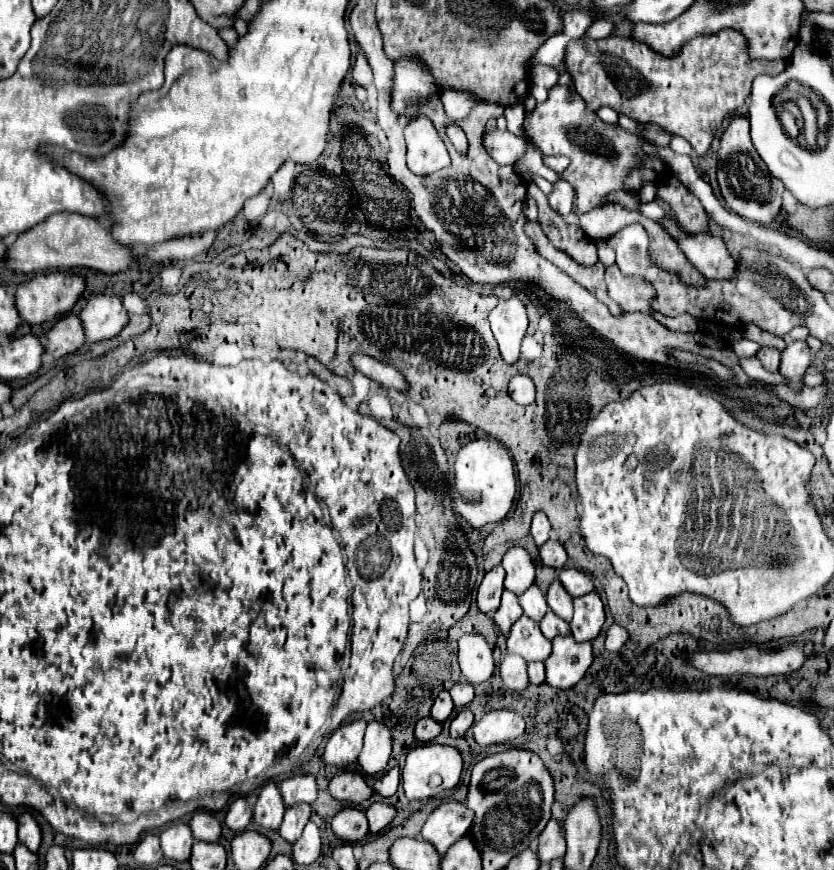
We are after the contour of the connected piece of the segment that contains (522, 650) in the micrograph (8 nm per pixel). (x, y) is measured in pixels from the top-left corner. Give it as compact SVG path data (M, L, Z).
M523 615L511 627L507 637L507 651L521 655L525 661L545 661L551 653L551 641L543 637L535 621Z

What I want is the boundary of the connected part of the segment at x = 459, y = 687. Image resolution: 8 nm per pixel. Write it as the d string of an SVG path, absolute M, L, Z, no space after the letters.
M457 683L449 693L451 693L451 699L453 699L455 707L465 707L473 699L473 685L469 685L469 683Z

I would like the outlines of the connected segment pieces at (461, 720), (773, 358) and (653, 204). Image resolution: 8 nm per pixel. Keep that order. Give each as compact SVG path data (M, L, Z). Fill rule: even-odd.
M465 707L465 709L461 709L461 711L453 717L453 721L451 721L451 737L453 737L453 739L463 737L465 731L467 731L471 725L473 725L473 713Z
M761 347L757 357L761 359L763 367L767 371L777 371L779 369L779 349L773 349L773 347Z
M641 201L639 203L639 213L645 215L645 217L649 217L649 219L655 219L655 221L659 221L661 215L667 215L665 209L657 201L649 201L649 203L643 203Z

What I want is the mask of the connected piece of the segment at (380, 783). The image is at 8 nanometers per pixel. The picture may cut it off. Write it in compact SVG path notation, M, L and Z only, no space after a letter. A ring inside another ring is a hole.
M393 767L391 771L387 771L383 777L379 777L375 781L373 791L381 797L391 797L391 795L395 795L397 785L399 785L399 767Z

